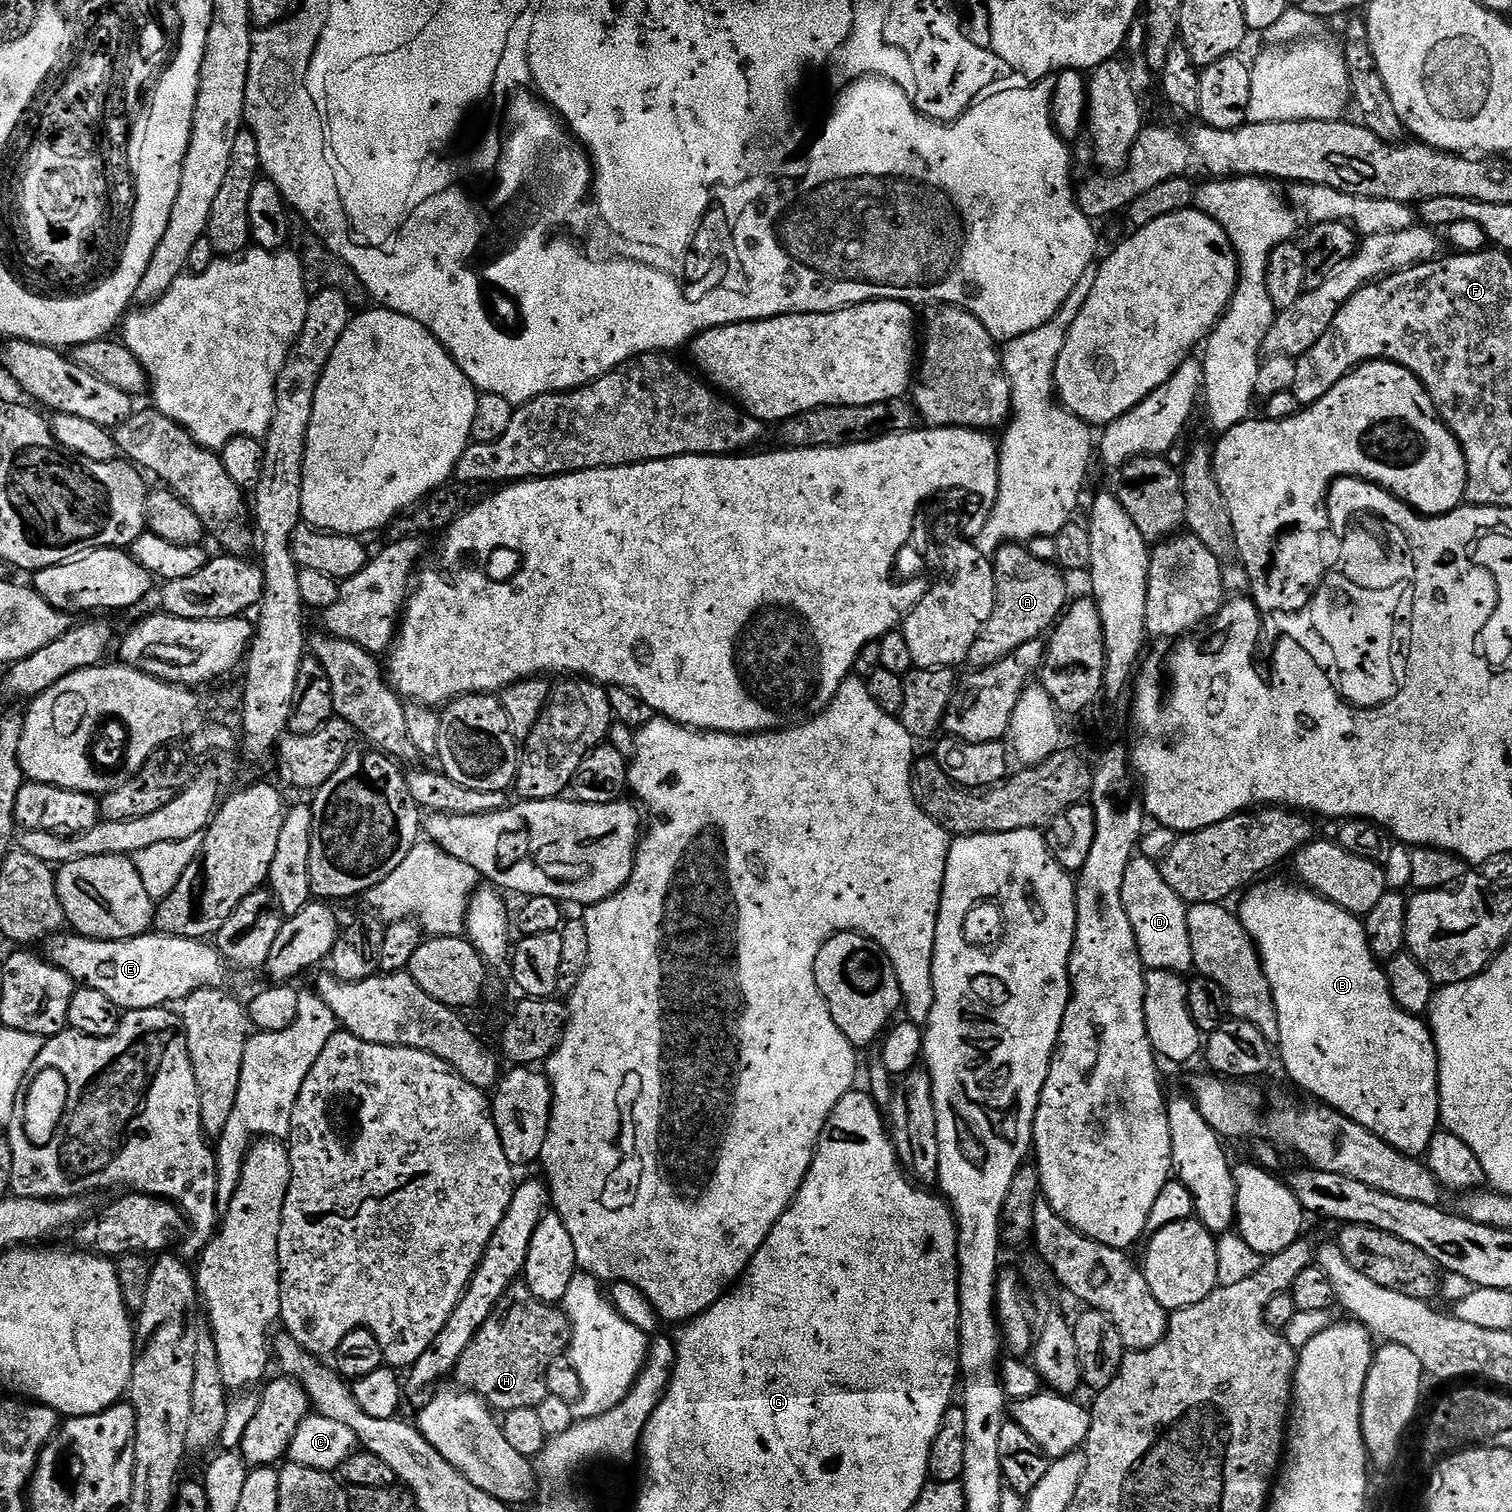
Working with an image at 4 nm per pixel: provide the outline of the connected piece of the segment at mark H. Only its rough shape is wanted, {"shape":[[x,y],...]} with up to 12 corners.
{"shape":[[513,1282],[456,1359],[497,1413],[536,1409],[563,1307]]}

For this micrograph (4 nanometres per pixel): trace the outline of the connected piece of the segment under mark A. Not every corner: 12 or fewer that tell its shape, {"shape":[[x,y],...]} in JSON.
{"shape":[[1004,544],[992,560],[996,601],[970,646],[993,668],[1041,638],[1070,603],[1065,573]]}

